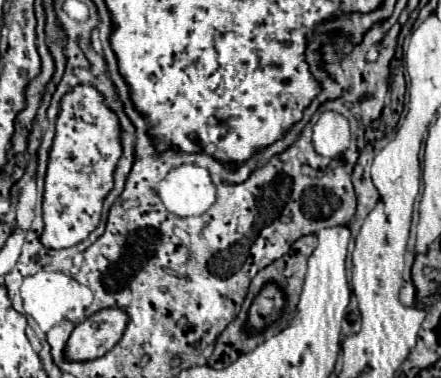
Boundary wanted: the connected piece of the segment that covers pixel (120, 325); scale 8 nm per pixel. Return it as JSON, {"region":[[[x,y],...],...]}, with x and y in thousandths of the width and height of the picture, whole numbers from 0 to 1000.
{"region":[[[238,815],[175,857],[147,915],[152,958],[193,958],[234,942],[270,905],[288,868],[288,847],[279,820]]]}

